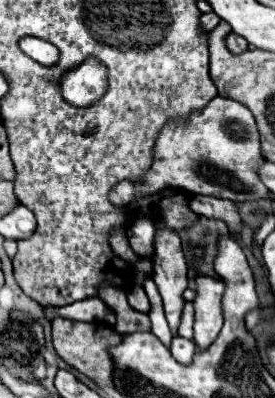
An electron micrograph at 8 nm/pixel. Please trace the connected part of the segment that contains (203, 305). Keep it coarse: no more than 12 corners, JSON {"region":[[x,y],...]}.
{"region":[[196,271],[194,341],[208,349],[222,329],[220,279]]}

